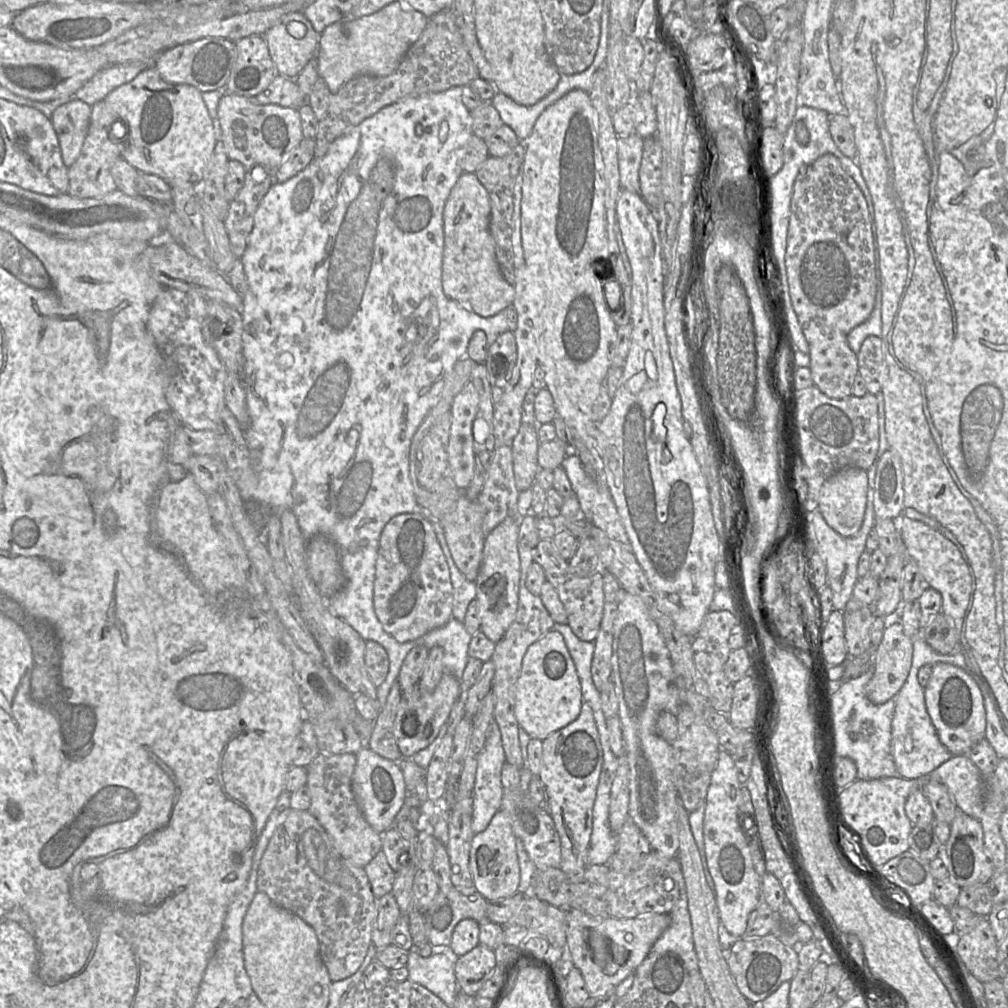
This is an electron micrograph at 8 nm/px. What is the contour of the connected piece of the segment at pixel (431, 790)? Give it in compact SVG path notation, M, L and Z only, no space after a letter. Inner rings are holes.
M445 734L436 748L428 768L425 770L424 780L427 796L432 802L445 795L450 773L452 748L453 735Z

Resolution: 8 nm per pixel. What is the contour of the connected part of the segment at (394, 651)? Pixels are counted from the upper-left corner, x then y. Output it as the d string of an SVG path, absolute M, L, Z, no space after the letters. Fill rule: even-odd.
M456 86L440 93L407 98L380 109L332 142L322 158L314 159L289 180L274 183L255 212L253 229L248 237L245 252L240 258L247 279L247 290L242 299L243 382L251 417L251 428L247 431L248 444L257 473L256 490L251 503L247 503L247 506L250 507L253 521L259 531L270 515L279 515L284 510L291 510L306 538L323 534L336 544L345 584L335 595L326 599L326 605L331 612L351 625L365 641L375 641L385 648L389 657L389 671L384 682L377 687L376 698L381 708L397 680L404 659L414 647L424 645L428 649L435 646L443 648L444 673L452 674L458 679L461 679L470 658L468 647L472 635L466 630L463 622L451 617L445 625L427 632L417 640L398 642L384 630L375 613L373 601L379 540L385 525L391 518L402 513L420 514L430 521L432 519L431 513L418 504L409 474L408 456L415 431L437 401L454 364L466 356L467 346L474 332L477 330L485 332L487 344L490 346L499 335L509 330L506 309L492 317L481 317L449 299L442 287L443 212L451 190L464 173L462 169L464 148L473 135L471 114L462 102L462 87ZM443 122L448 124L445 141L439 139L439 130Z

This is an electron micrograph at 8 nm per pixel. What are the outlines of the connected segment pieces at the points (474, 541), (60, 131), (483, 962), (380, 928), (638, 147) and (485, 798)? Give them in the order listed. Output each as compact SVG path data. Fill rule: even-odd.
M464 492L458 499L455 509L439 521L451 556L465 578L475 581L482 560L485 535L482 531L483 509L478 501L469 500Z
M73 100L57 107L50 120L57 134L63 163L68 168L77 160L85 140L91 106Z
M479 944L454 963L457 986L461 992L476 996L496 965L495 951Z
M391 892L382 896L380 899L376 899L376 911L372 924L371 940L377 949L391 945L391 932L397 920L402 915L399 905Z
M637 133L618 139L618 161L622 189L639 193L639 168L644 139Z
M492 720L479 757L471 796L471 827L475 834L485 830L496 812L501 809L504 793L501 771L505 763L500 728L497 722Z

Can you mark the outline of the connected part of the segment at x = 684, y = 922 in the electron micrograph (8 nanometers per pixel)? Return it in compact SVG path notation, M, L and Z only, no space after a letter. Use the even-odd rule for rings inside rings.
M686 888L680 889L680 897L669 915L670 925L654 942L650 952L675 952L682 958L688 971L699 971L690 914L687 908Z

